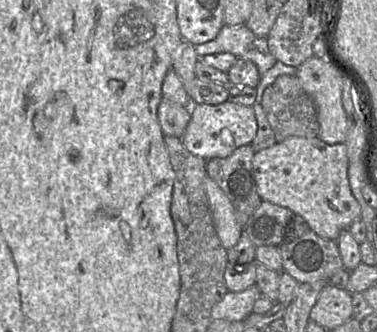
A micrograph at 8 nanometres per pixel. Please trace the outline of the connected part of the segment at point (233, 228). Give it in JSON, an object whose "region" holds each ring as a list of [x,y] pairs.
{"region":[[[208,175],[204,178],[204,187],[217,235],[223,247],[229,249],[239,241],[242,233],[233,205],[222,189]]]}

